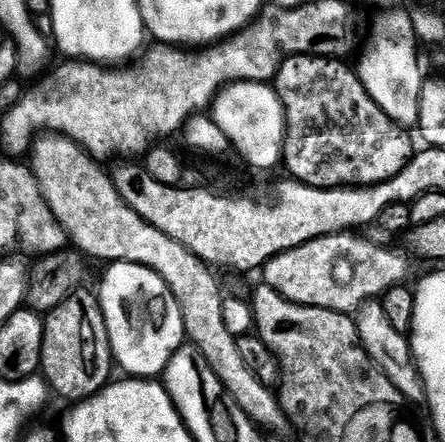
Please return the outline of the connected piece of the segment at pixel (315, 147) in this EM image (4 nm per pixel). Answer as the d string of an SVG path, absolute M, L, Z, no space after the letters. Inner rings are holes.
M289 57L281 65L275 78L275 88L284 101L290 118L295 115L295 105L311 105L321 101L321 105L335 107L335 119L325 119L323 137L309 137L302 132L299 137L301 150L293 165L292 176L316 189L339 189L342 187L364 187L389 181L408 167L415 156L413 141L406 130L384 113L375 103L361 81L358 70L352 69L344 60L321 57L321 79L317 79L317 57Z

